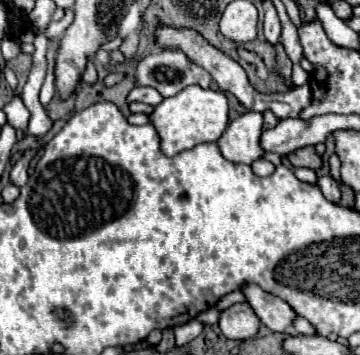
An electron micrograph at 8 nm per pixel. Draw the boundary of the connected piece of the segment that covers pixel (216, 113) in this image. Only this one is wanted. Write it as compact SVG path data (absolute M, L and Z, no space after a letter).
M188 86L180 94L164 98L164 102L154 108L150 120L160 134L162 152L166 156L174 156L202 142L216 142L224 134L228 126L228 96L222 90L204 90L200 86Z

